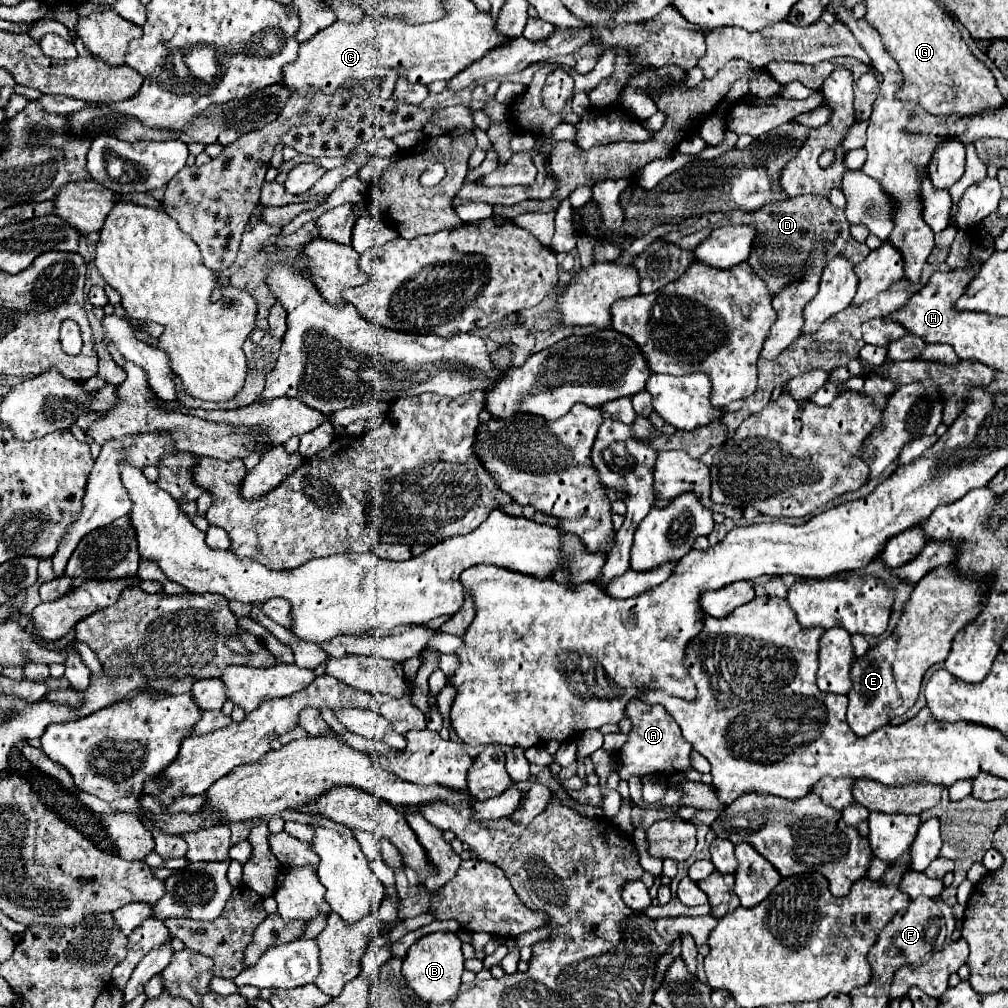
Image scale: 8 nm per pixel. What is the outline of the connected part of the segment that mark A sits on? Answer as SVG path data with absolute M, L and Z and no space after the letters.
M633 698L627 704L627 718L631 720L631 730L627 742L619 748L619 778L629 780L631 776L659 776L667 778L671 772L685 772L691 768L693 746L683 738L677 722L661 704L645 704L639 698Z

